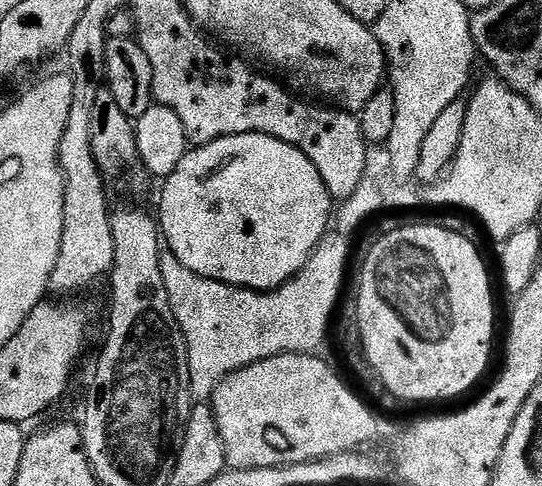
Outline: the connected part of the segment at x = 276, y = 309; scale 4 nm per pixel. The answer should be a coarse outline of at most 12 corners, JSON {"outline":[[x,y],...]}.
{"outline":[[325,234],[276,290],[190,272],[161,249],[186,386],[312,354],[342,298],[350,238]]}

